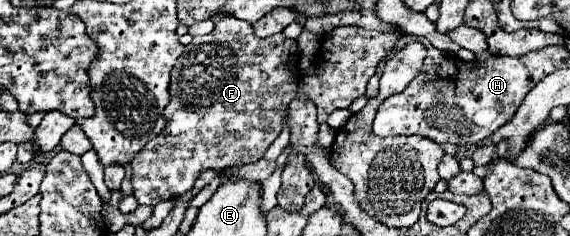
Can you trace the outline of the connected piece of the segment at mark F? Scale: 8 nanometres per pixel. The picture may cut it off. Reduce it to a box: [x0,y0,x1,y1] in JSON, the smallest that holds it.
[132,17,300,207]

